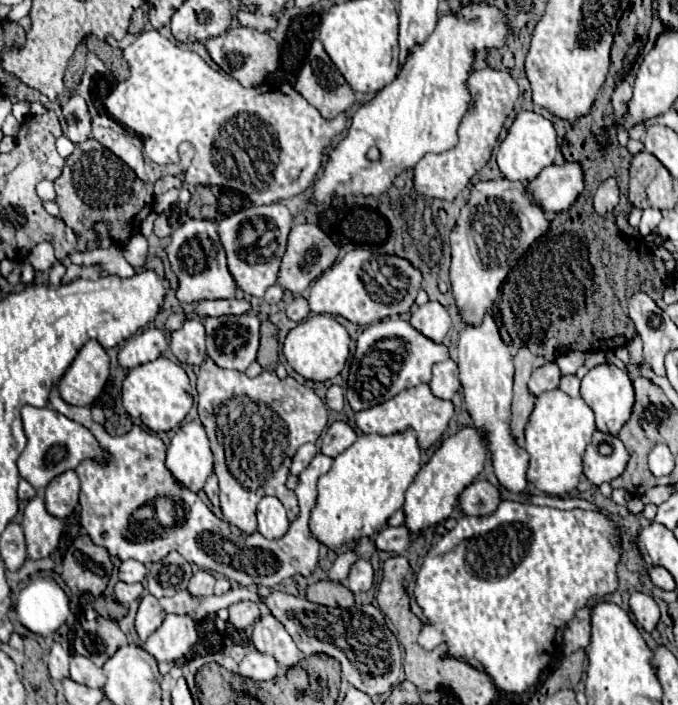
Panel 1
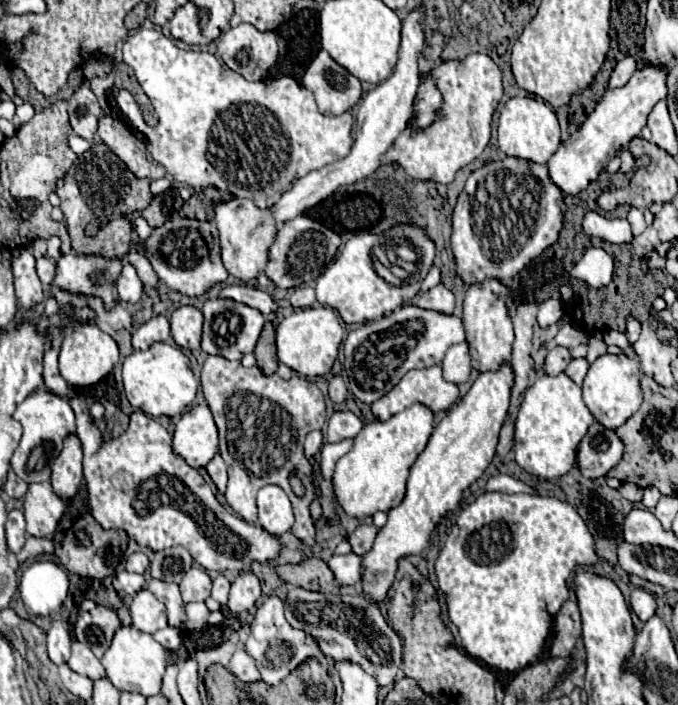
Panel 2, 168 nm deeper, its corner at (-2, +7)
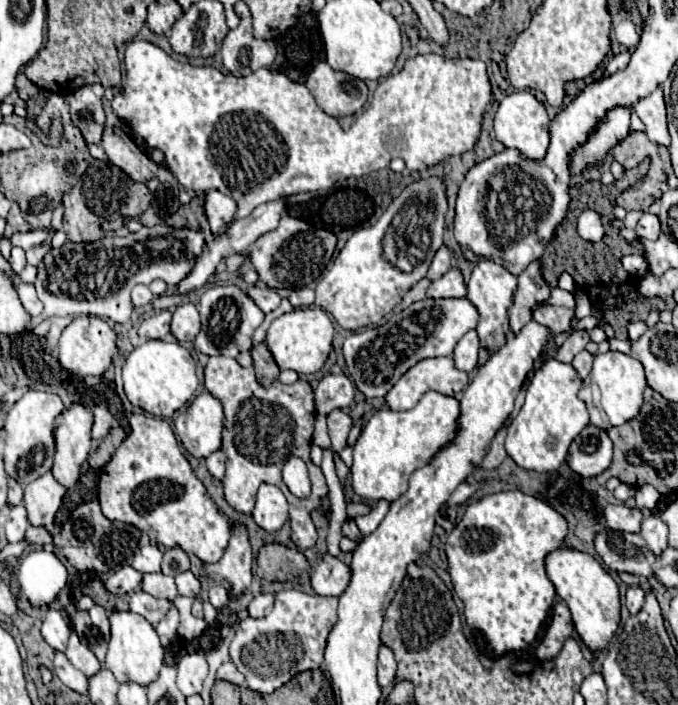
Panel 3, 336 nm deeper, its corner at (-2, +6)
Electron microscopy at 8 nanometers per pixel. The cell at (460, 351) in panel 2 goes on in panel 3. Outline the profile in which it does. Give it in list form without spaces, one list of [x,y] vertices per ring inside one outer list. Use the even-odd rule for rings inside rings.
[[[472,329],[458,341],[458,345],[454,349],[456,367],[466,373],[474,371],[474,367],[478,365],[478,351],[480,351],[480,341],[478,341],[476,331]]]

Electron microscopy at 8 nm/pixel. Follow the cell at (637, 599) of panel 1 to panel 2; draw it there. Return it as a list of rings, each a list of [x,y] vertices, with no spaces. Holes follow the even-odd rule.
[[[634,588],[632,590],[632,594],[630,594],[630,606],[632,606],[634,614],[642,622],[650,620],[650,616],[656,614],[656,598],[650,592],[646,592],[644,588]]]

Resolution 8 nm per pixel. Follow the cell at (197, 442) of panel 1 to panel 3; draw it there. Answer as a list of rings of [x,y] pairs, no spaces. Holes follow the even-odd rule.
[[[208,391],[200,393],[174,421],[176,435],[194,457],[208,457],[220,449],[224,411],[222,403]]]

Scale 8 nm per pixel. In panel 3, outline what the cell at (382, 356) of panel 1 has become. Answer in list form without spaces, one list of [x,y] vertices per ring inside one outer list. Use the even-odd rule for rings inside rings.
[[[466,297],[460,299],[422,299],[392,315],[386,325],[352,333],[344,341],[344,359],[356,387],[366,397],[384,397],[396,381],[418,361],[428,357],[452,355],[462,335],[478,325],[478,309]]]

